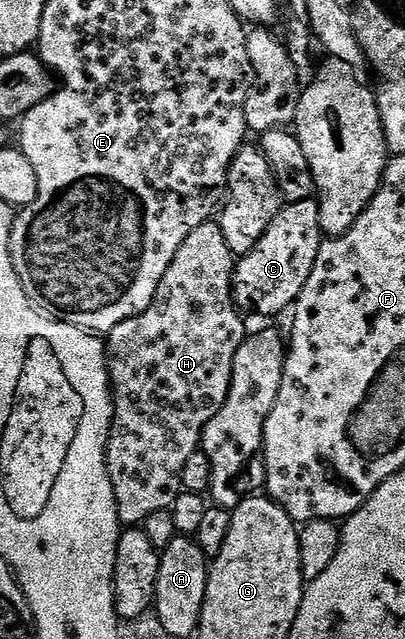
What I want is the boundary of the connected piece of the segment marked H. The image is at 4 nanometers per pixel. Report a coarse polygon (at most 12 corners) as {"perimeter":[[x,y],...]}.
{"perimeter":[[220,221],[104,339],[126,527],[169,510],[247,337]]}

